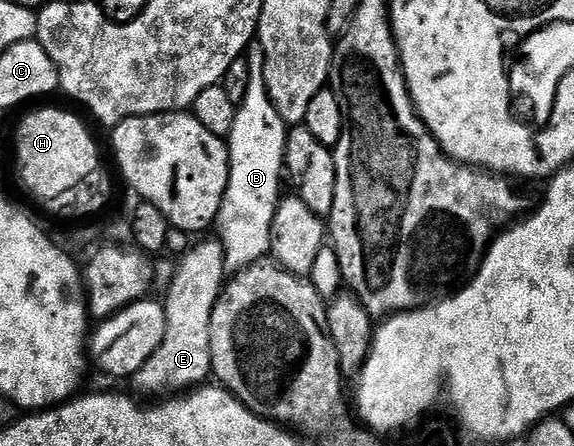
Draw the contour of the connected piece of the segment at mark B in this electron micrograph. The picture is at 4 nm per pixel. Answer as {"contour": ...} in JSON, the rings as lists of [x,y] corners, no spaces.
{"contour":[[[251,43],[246,55],[250,61],[251,83],[248,85],[247,96],[238,107],[232,133],[228,136],[228,189],[224,193],[224,201],[216,220],[216,235],[226,250],[226,266],[230,269],[250,267],[271,254],[272,221],[283,194],[282,179],[284,183],[286,165],[288,124],[277,111],[265,87],[266,58],[262,43]]]}

